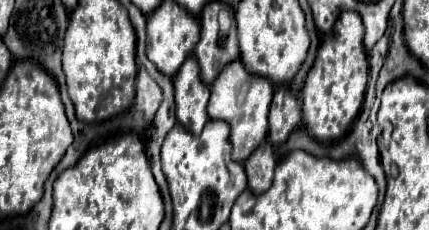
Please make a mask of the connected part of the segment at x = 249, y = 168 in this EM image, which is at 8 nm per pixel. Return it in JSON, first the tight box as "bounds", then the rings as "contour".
{"bounds":[243,140,277,194],"contour":[[[267,140],[261,142],[261,146],[253,150],[253,154],[243,162],[247,178],[249,178],[249,188],[255,194],[263,194],[265,190],[269,190],[275,164],[277,164],[275,150],[273,150],[273,144]]]}

